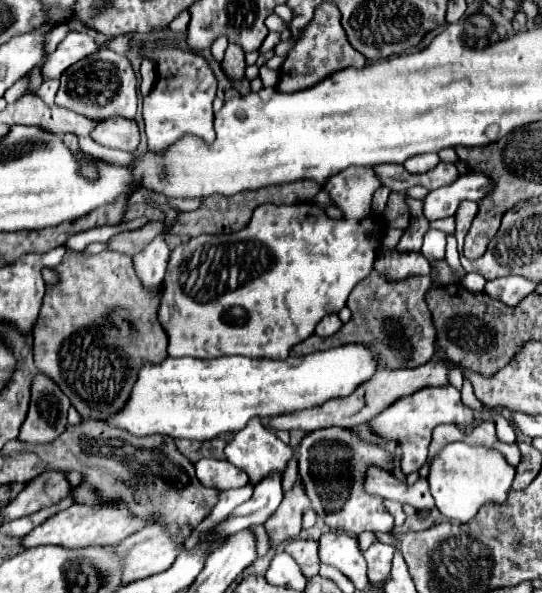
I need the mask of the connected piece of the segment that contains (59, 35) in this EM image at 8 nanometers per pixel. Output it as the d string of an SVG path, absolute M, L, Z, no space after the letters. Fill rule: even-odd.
M66 24L57 25L57 27L47 35L47 39L45 39L45 53L47 53L47 51L53 51L67 33L69 33L69 27L67 27Z

